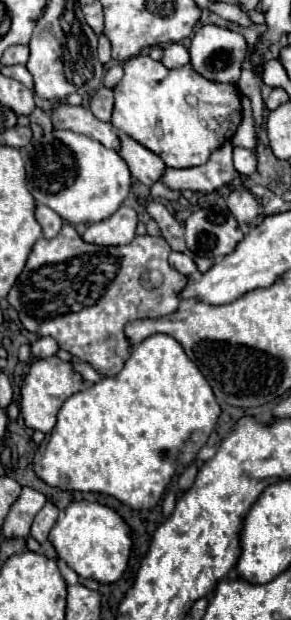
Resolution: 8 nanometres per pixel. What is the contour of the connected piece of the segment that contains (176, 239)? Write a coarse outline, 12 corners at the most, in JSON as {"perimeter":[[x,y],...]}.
{"perimeter":[[148,202],[160,236],[172,250],[184,252],[184,228],[160,202]]}

